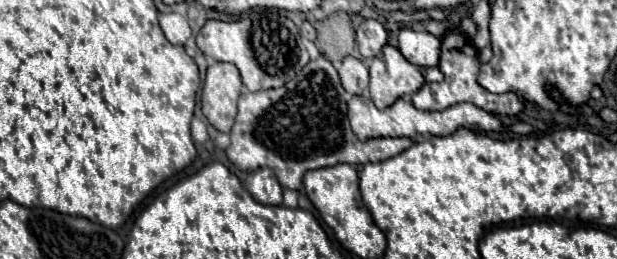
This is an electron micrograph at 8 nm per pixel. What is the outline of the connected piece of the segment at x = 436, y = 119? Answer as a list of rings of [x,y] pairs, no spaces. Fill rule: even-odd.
[[[357,95],[347,105],[349,105],[347,117],[349,117],[351,129],[361,141],[379,139],[379,137],[421,139],[421,137],[427,137],[427,135],[449,135],[449,133],[455,133],[461,127],[471,129],[475,133],[487,133],[487,131],[501,131],[503,129],[503,123],[495,115],[491,115],[491,113],[471,105],[471,103],[453,105],[453,107],[443,109],[443,111],[419,111],[419,109],[415,109],[415,105],[407,97],[403,97],[403,99],[397,99],[391,107],[381,111],[373,105],[373,101],[367,95]]]

